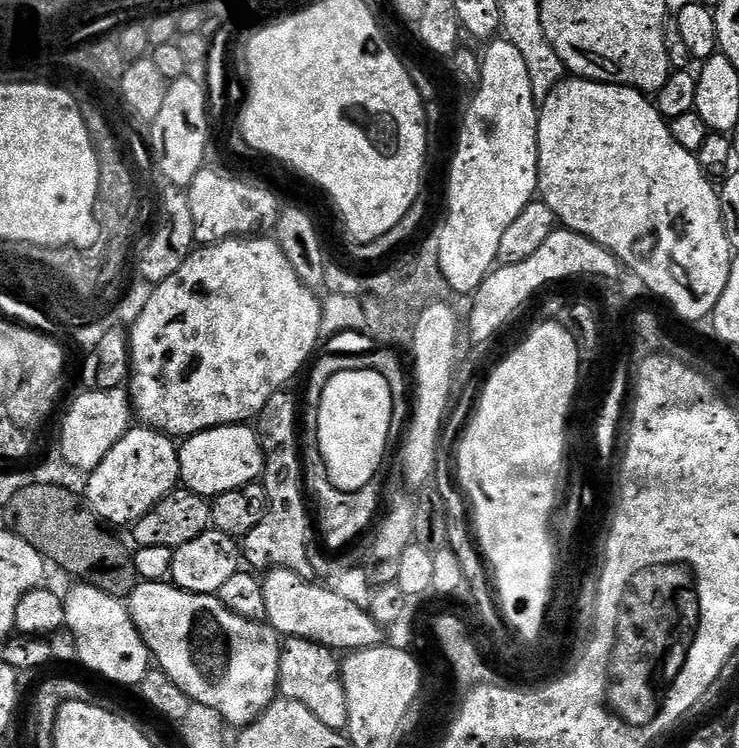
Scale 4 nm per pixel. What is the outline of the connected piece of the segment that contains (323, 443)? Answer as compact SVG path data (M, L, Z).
M346 370L342 374L334 374L334 378L326 382L326 390L322 390L322 402L316 412L316 429L328 480L334 482L338 490L357 492L377 479L376 471L388 448L388 435L394 432L390 426L391 413L390 386L383 372Z

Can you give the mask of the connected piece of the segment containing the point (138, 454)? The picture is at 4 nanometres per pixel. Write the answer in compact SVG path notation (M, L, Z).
M133 426L112 447L110 454L106 454L106 458L102 458L100 465L92 469L87 480L88 496L86 495L86 503L97 517L109 525L125 524L125 526L131 526L136 523L138 518L142 518L142 514L146 514L151 508L158 506L158 502L162 502L162 498L175 492L181 483L180 450L177 441L173 437L167 436L165 432L158 432L154 428Z

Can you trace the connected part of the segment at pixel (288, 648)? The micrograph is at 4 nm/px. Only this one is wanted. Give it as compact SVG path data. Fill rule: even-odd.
M285 639L280 650L278 692L283 699L302 702L302 706L306 706L318 722L330 726L330 730L344 732L347 729L350 710L346 702L342 664L333 649L323 648L309 640Z

